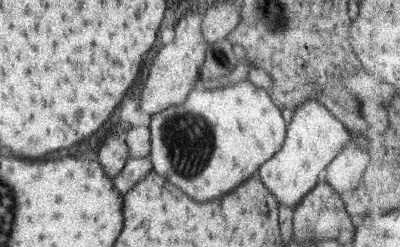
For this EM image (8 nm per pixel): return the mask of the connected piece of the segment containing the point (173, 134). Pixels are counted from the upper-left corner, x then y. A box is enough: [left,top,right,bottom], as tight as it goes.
[148,79,287,201]

